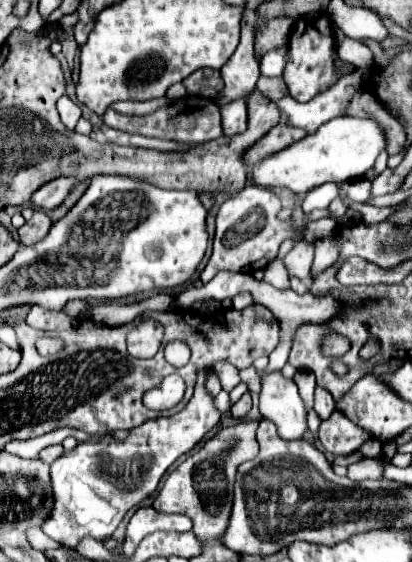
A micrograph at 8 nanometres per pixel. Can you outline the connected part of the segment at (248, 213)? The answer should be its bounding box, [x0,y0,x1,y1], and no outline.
[201,185,337,283]

